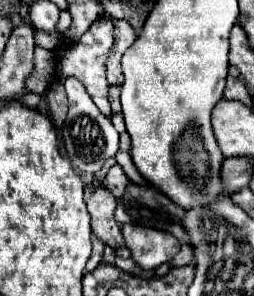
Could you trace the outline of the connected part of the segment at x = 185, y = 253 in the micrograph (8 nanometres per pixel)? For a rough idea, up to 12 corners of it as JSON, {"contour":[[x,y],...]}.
{"contour":[[183,244],[179,254],[169,262],[171,268],[189,266],[193,248]]}

